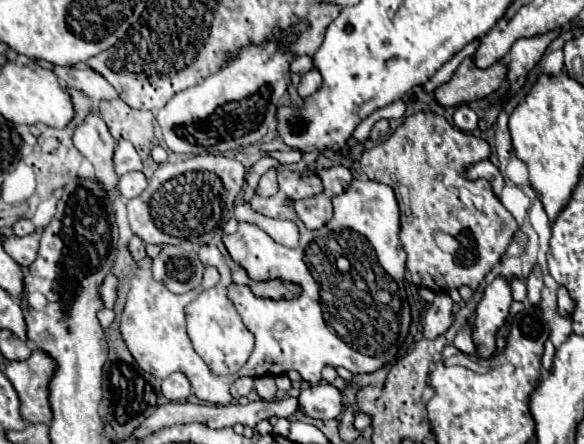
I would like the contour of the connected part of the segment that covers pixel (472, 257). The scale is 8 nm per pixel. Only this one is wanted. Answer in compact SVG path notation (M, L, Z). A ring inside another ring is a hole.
M417 112L413 116L407 116L405 122L385 142L375 144L373 148L363 152L361 170L371 180L391 186L397 196L399 210L401 210L401 234L399 236L401 236L401 244L407 252L407 270L411 272L415 286L429 288L433 292L449 292L451 288L459 288L461 284L467 284L471 290L475 290L479 286L479 282L485 278L485 274L493 268L493 264L505 254L507 246L511 244L511 238L517 230L515 218L507 210L503 216L503 204L493 194L487 180L471 182L463 176L465 166L487 160L489 154L491 154L491 148L483 138L455 130L443 116L433 114L433 112ZM461 190L467 190L471 196L483 198L483 204L479 204L477 208L471 208L471 202L465 204L459 198ZM441 230L449 232L455 238L465 232L465 264L459 264L455 254L447 254L437 248L435 234Z

